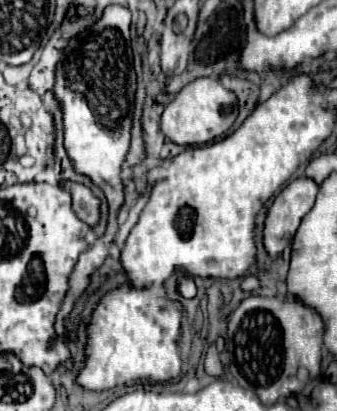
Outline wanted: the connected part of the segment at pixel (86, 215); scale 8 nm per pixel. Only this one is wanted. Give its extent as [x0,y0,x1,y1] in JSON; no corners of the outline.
[66,183,100,225]

